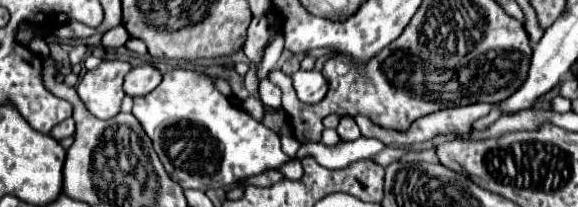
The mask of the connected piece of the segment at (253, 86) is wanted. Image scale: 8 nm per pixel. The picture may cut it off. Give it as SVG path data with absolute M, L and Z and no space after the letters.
M251 63L249 71L244 77L244 85L251 95L259 98L259 81L256 76L256 64Z

